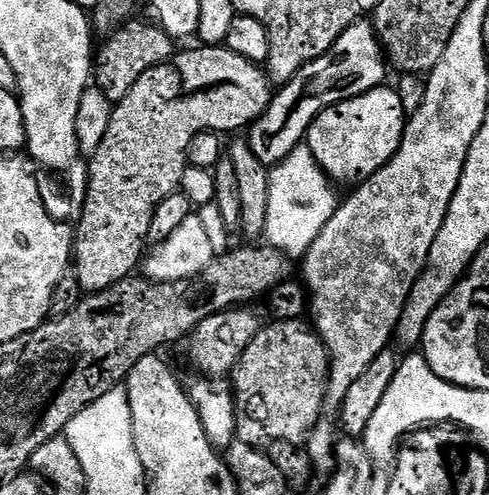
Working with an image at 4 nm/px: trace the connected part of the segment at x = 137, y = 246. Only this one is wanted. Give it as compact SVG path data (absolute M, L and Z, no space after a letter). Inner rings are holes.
M202 45L197 48L186 49L183 53L182 50L175 52L171 60L144 71L144 75L140 75L140 79L136 79L136 83L132 83L128 95L124 95L124 99L120 99L114 105L112 119L108 123L108 132L104 135L104 140L100 142L100 147L96 147L96 155L88 158L87 198L80 206L82 214L78 217L78 229L76 225L76 232L72 237L72 272L78 277L83 294L89 295L104 291L131 276L137 270L134 269L137 265L139 268L148 249L148 227L152 227L152 215L156 215L156 207L160 207L160 203L164 203L164 199L168 199L168 195L179 192L182 177L188 168L188 147L192 143L192 139L196 139L196 135L201 133L212 132L227 135L226 133L234 133L237 129L249 130L250 126L254 124L254 120L260 115L264 115L264 111L270 105L272 82L265 68L236 55L232 50L222 45Z

